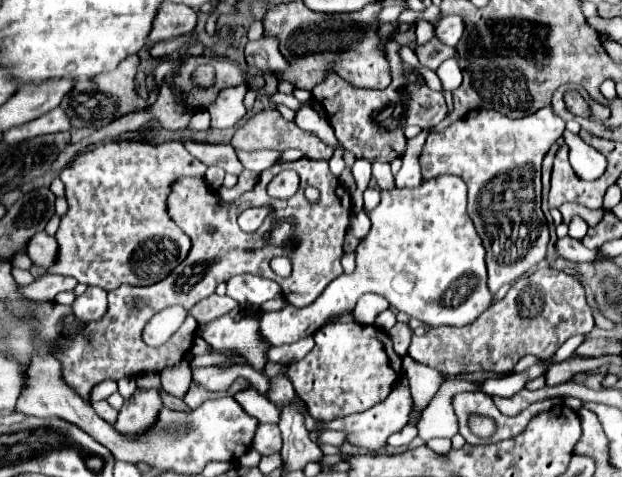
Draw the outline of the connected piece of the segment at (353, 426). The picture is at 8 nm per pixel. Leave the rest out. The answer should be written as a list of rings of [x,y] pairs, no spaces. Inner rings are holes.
[[[399,378],[399,382],[393,386],[393,390],[391,390],[391,394],[385,398],[385,402],[381,402],[379,406],[373,406],[371,410],[351,414],[347,416],[347,418],[333,420],[333,422],[317,422],[317,420],[313,420],[313,418],[307,414],[305,408],[303,408],[303,416],[305,416],[305,424],[307,424],[309,432],[315,430],[315,428],[319,428],[321,432],[323,432],[323,430],[345,430],[345,432],[349,432],[348,443],[362,448],[377,450],[377,448],[381,448],[381,446],[387,444],[387,438],[389,438],[391,434],[403,430],[403,426],[405,426],[407,420],[409,420],[407,416],[409,416],[409,412],[411,412],[411,404],[413,404],[413,400],[411,400],[411,392],[409,392],[409,382],[407,382],[407,378]]]

